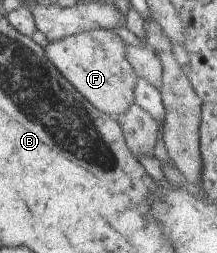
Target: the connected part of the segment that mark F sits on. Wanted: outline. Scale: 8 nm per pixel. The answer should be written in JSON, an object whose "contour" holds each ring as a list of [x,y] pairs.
{"contour":[[[104,28],[88,30],[71,36],[52,40],[42,48],[50,64],[60,72],[86,102],[99,112],[116,118],[133,103],[134,84],[137,76],[124,56],[125,42],[114,31]]]}

